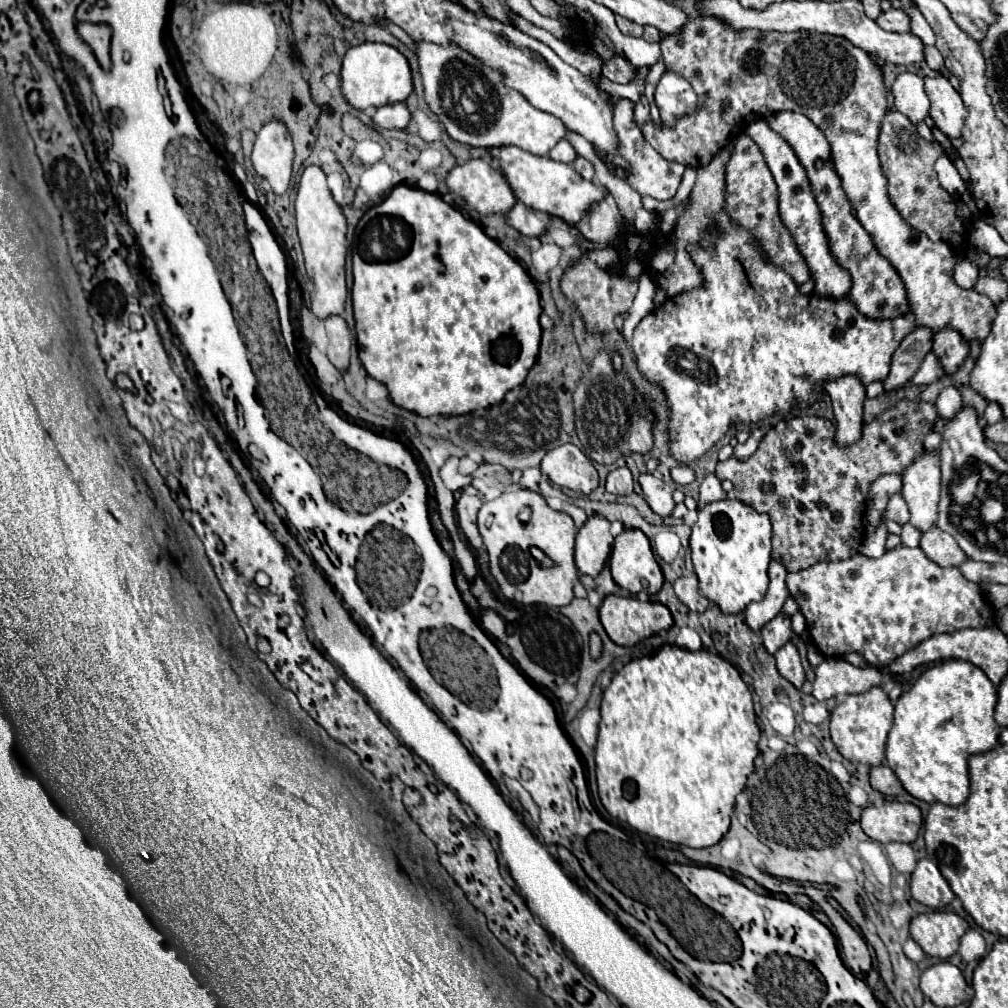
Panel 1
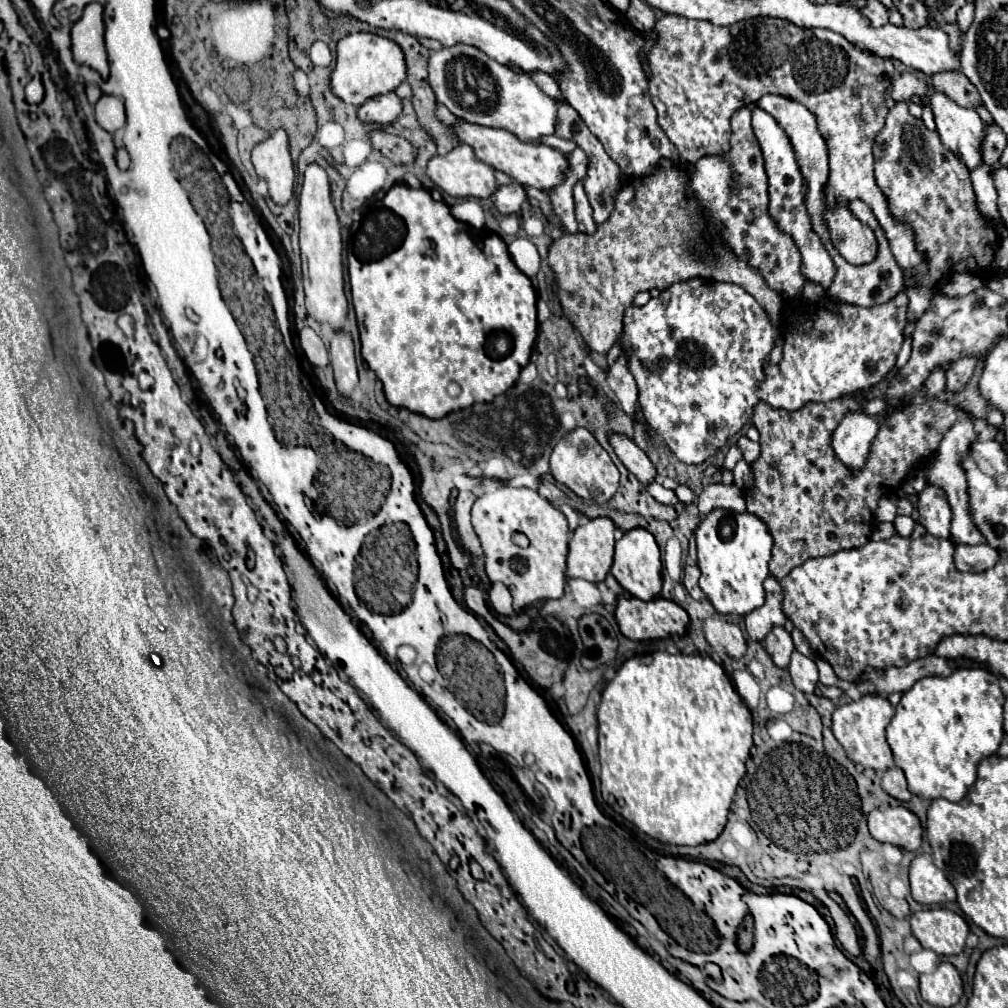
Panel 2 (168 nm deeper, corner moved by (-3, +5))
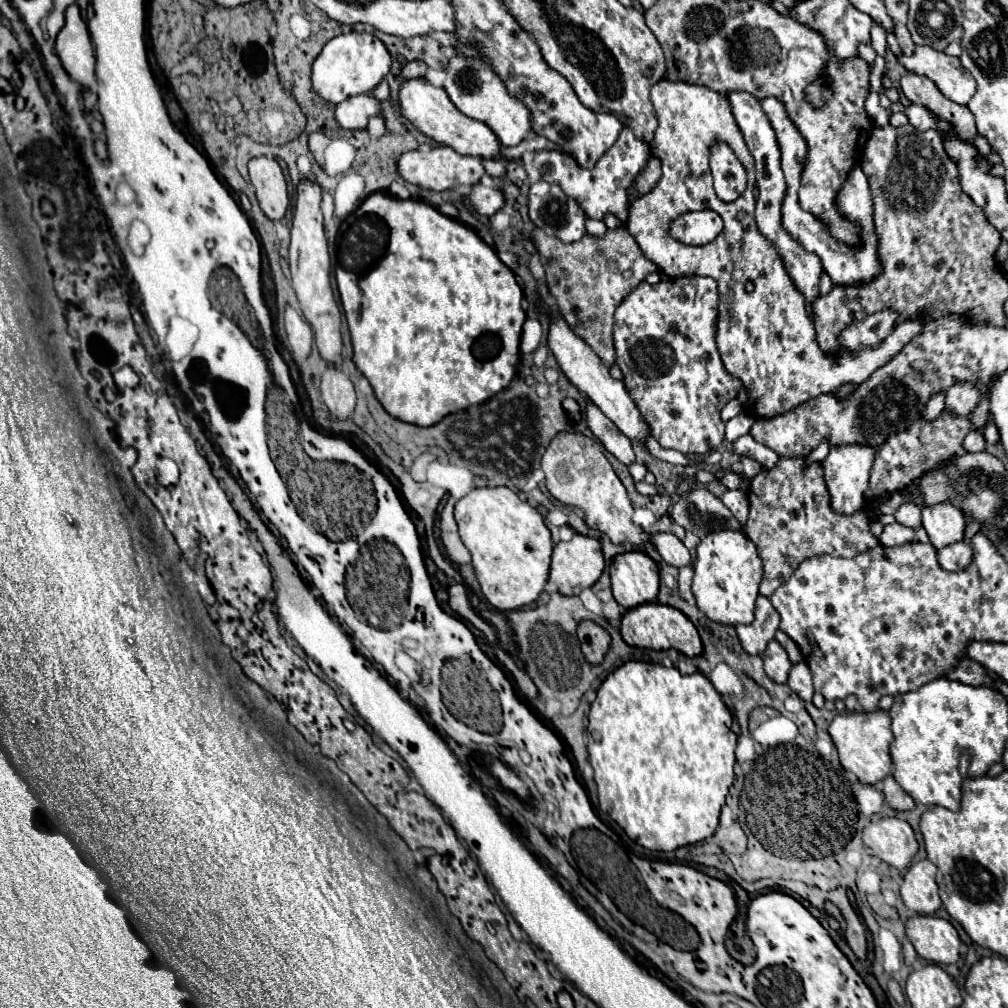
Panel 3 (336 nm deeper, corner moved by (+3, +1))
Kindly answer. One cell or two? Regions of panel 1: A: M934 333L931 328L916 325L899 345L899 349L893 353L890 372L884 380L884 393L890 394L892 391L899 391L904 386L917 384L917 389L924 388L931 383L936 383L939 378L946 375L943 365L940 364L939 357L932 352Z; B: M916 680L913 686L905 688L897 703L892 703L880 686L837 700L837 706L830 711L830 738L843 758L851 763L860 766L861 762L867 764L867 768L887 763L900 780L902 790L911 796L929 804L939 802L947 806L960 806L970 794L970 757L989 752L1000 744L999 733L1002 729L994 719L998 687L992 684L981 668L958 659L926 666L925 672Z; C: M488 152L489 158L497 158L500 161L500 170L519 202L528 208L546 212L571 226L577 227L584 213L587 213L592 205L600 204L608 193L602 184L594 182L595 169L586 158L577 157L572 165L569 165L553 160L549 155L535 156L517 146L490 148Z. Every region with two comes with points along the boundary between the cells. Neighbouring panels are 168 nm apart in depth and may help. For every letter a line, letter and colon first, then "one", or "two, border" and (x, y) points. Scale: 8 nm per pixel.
A: two, border (931, 352), (918, 365), (910, 378), (910, 383)
B: two, border (894, 703), (892, 721), (885, 742), (885, 761)
C: two, border (572, 165), (585, 179), (593, 181)

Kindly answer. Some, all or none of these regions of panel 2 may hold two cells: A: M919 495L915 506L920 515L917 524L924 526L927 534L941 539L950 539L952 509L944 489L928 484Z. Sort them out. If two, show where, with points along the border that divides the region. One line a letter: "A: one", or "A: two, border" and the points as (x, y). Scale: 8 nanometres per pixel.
A: one

